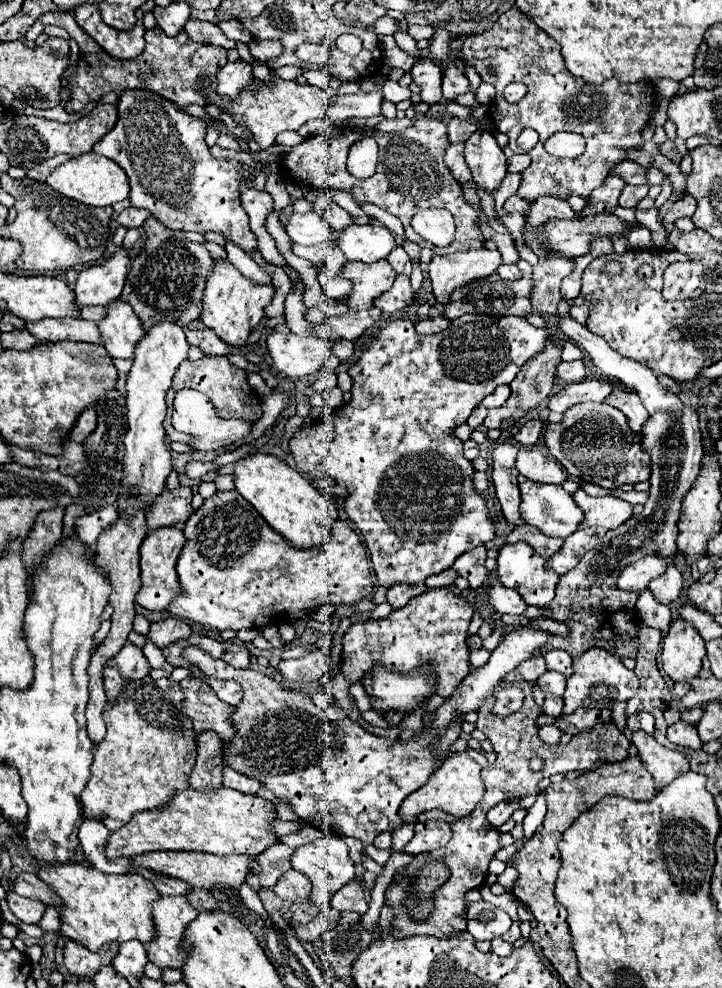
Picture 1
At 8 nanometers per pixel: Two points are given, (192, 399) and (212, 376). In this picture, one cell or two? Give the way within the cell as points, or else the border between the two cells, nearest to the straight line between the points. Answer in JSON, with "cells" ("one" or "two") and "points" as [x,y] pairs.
{"cells":"two","points":[[174,400],[175,395],[180,390],[196,389],[209,398],[220,418],[249,420],[251,423],[254,423]]}

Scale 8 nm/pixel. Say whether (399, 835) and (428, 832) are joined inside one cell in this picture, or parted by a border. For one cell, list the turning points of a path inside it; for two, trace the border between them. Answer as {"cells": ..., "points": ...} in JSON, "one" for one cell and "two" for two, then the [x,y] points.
{"cells":"two","points":[[403,851],[404,848],[406,848],[406,846],[409,844],[409,841],[414,837],[415,823]]}

